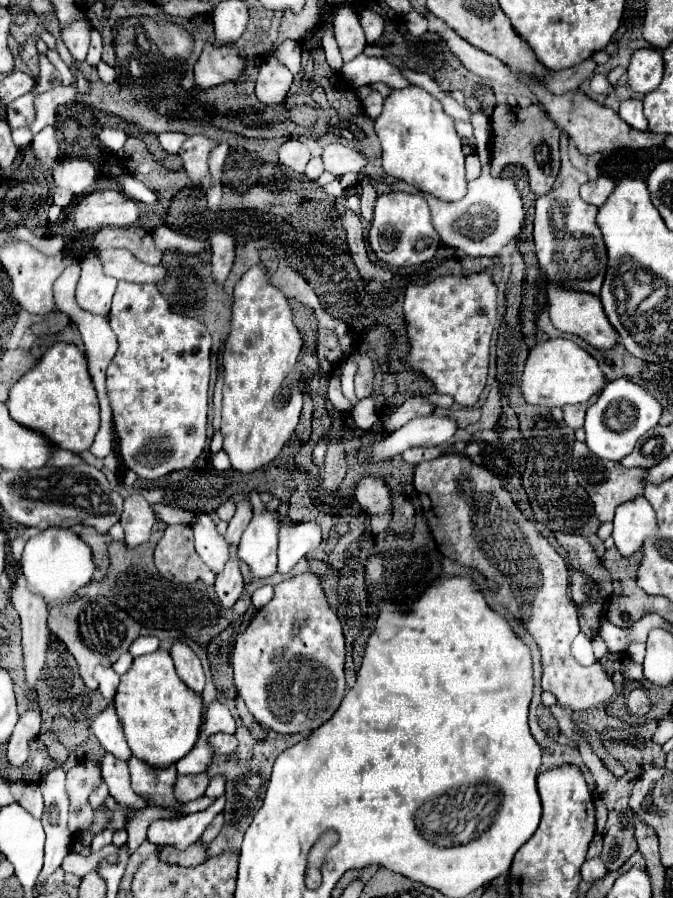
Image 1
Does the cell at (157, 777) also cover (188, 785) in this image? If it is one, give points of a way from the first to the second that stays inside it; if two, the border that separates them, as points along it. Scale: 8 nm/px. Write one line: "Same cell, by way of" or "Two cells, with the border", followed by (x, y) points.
Two cells, with the border (179, 775), (177, 777), (176, 785), (175, 787), (173, 787), (175, 797), (179, 801), (189, 802), (197, 800), (201, 797), (205, 797)

